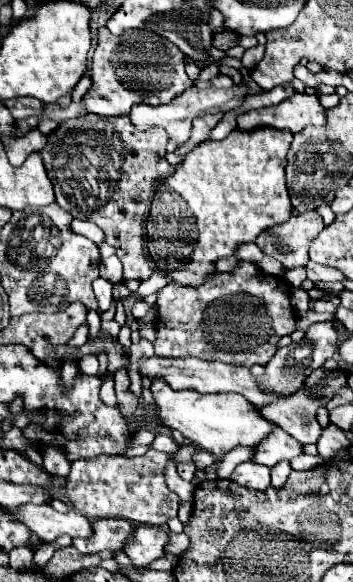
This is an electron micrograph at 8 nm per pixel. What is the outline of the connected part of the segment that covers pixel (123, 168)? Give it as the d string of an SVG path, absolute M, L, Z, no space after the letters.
M86 114L80 118L72 118L64 122L60 128L56 128L56 132L48 136L44 152L40 152L44 166L48 170L48 178L54 184L56 204L66 212L70 212L74 218L90 220L104 230L106 242L116 248L116 256L124 266L124 278L150 278L154 272L150 256L146 254L144 246L144 226L146 226L146 212L150 212L154 182L168 178L174 170L166 162L166 144L168 132L164 132L164 128L140 132L132 128L128 116L102 118L96 114Z

